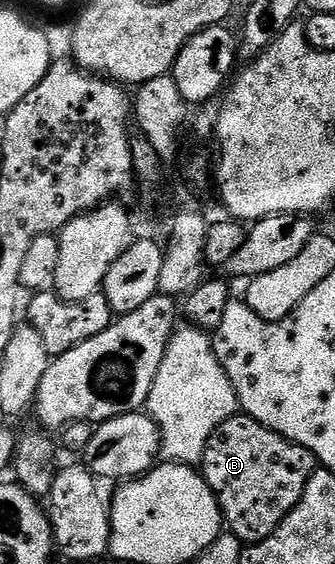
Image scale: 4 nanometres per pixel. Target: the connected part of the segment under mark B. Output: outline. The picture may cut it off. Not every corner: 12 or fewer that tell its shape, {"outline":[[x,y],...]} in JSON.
{"outline":[[244,414],[199,465],[224,527],[275,534],[318,468],[311,450]]}

